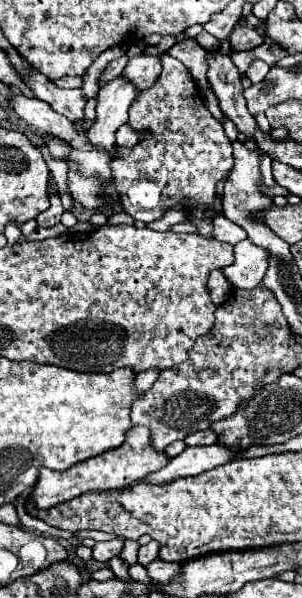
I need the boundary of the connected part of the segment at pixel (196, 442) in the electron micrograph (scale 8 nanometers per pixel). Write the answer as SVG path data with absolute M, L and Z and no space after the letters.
M201 430L185 438L187 446L211 446L219 440L219 434L215 430Z

